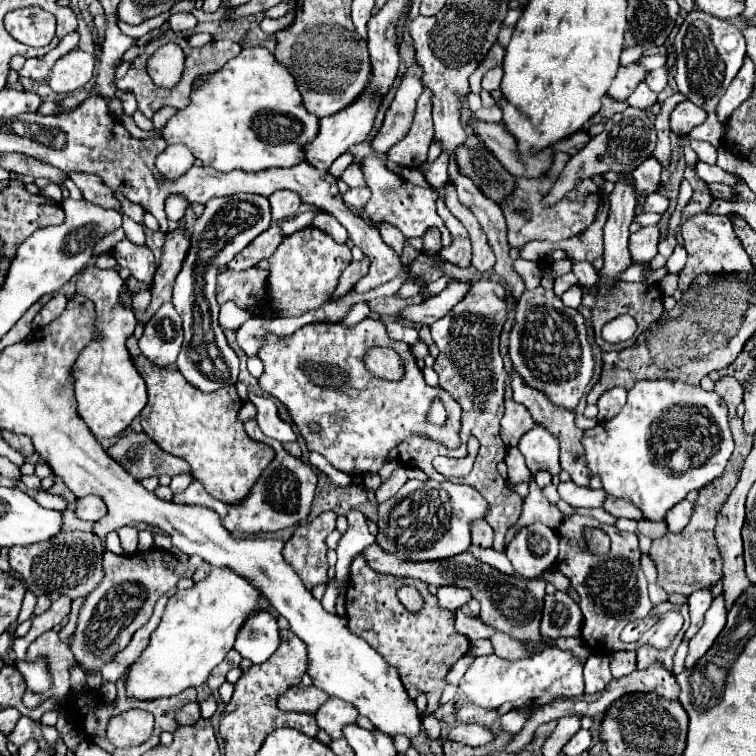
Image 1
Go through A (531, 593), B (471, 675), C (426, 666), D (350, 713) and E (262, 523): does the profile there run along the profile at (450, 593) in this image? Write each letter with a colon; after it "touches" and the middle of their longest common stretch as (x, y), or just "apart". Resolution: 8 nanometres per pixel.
A: touches (460, 587)
B: apart
C: touches (442, 606)
D: apart
E: apart

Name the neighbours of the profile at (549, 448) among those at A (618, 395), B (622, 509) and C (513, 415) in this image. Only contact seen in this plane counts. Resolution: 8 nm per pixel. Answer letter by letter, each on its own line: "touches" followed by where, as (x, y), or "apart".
A: apart
B: apart
C: touches (524, 434)

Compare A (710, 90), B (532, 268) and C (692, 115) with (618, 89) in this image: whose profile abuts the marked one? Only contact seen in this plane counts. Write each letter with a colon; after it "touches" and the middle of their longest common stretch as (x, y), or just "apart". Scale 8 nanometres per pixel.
A: apart
B: apart
C: apart

